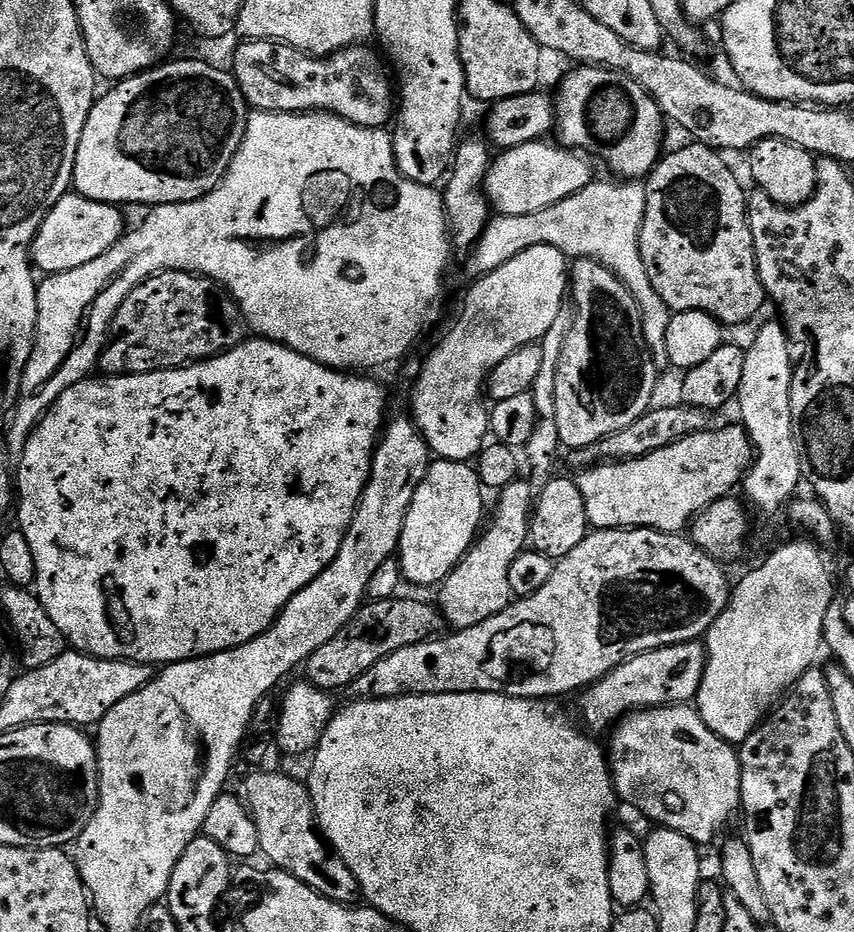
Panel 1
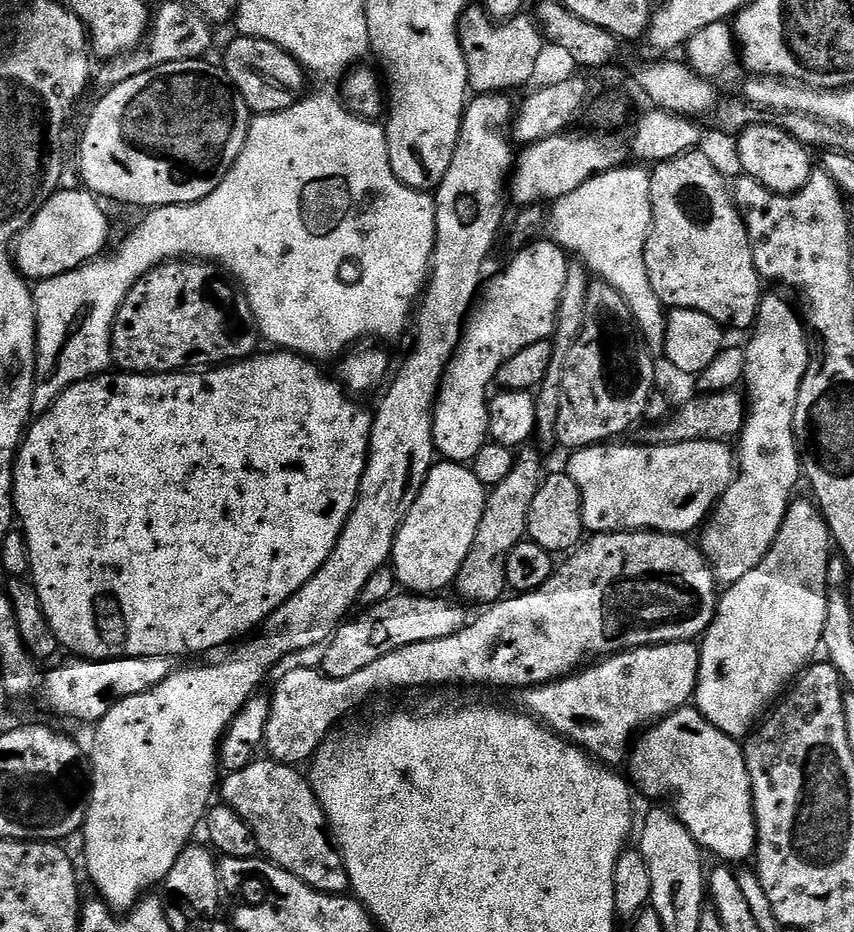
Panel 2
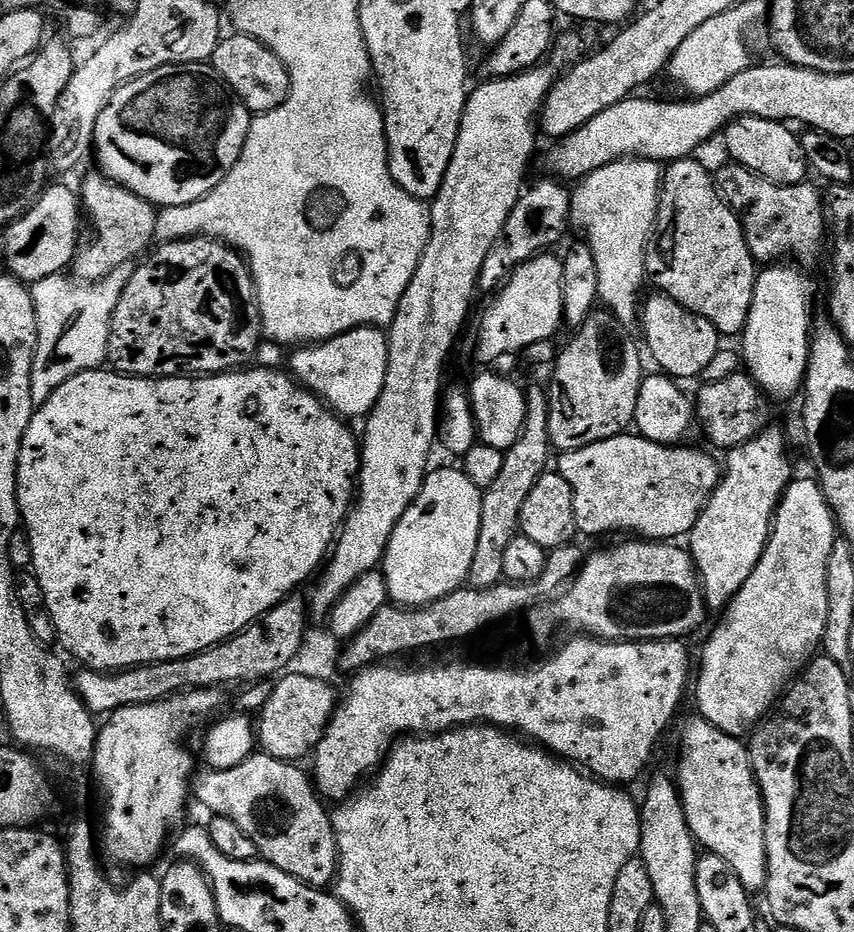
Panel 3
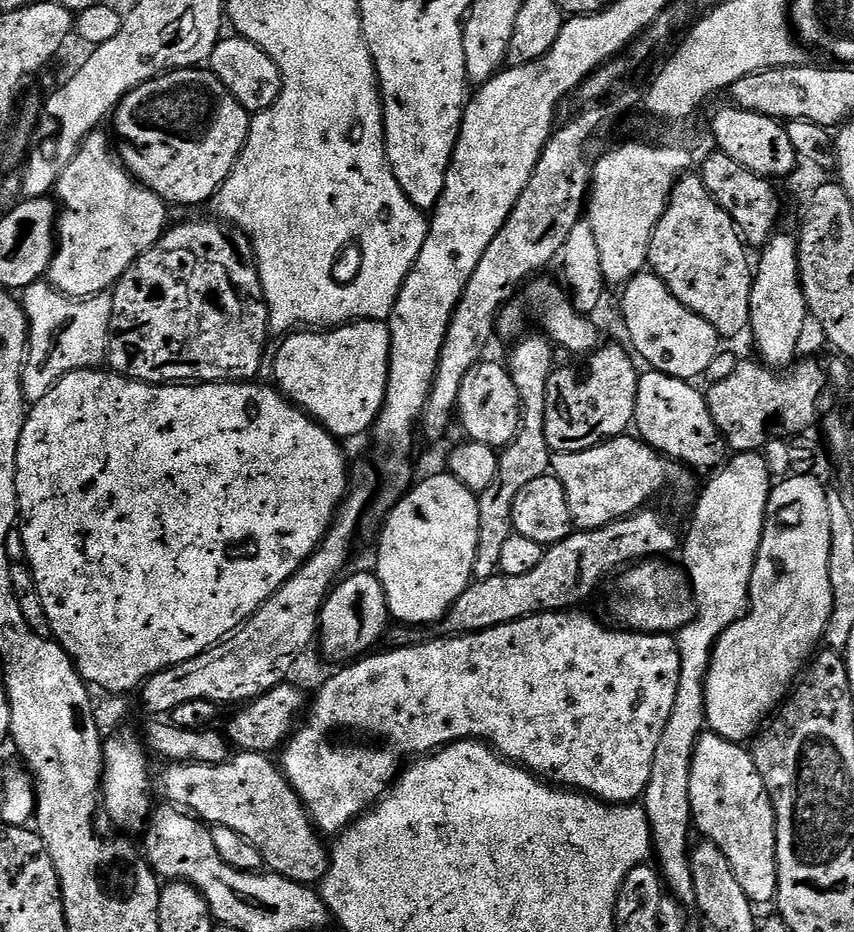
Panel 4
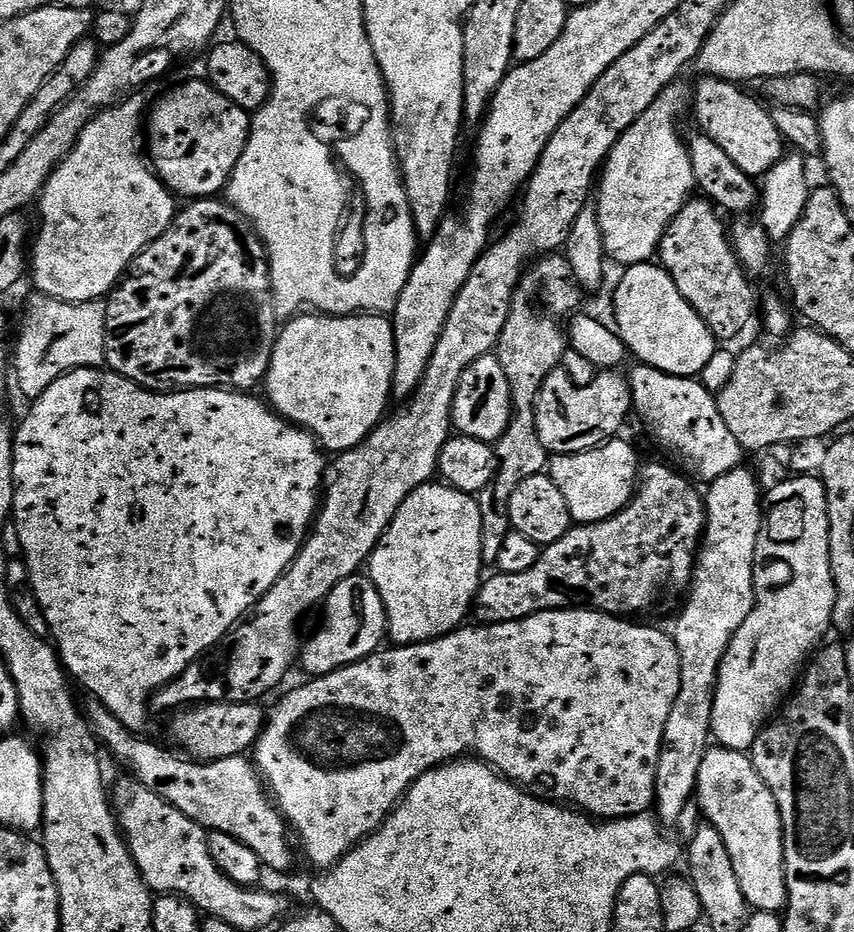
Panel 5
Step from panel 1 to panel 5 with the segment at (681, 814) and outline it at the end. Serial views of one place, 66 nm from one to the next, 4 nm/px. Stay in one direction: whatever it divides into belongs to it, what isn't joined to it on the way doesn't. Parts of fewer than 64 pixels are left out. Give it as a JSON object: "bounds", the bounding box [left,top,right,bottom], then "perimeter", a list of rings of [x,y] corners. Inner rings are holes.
{"bounds":[694,746,788,913],"perimeter":[[[719,746],[709,747],[698,770],[694,800],[695,803],[700,803],[700,808],[704,811],[703,819],[712,824],[718,834],[722,834],[722,842],[726,842],[726,850],[730,850],[730,862],[734,862],[734,874],[738,874],[738,886],[742,886],[742,894],[749,909],[783,913],[788,907],[788,891],[784,873],[782,814],[774,794],[768,789],[766,782],[762,782],[758,770],[753,766],[751,755]]]}

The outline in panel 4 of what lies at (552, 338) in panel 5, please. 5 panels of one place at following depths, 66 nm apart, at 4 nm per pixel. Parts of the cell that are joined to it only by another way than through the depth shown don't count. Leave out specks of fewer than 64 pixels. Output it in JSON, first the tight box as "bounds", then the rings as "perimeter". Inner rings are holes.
{"bounds":[473,335,554,580],"perimeter":[[[547,335],[528,336],[517,339],[512,353],[506,359],[506,367],[520,399],[520,429],[514,439],[499,453],[498,474],[485,492],[479,493],[478,499],[478,550],[474,558],[473,577],[485,580],[497,575],[502,562],[502,549],[506,541],[514,535],[512,515],[514,498],[524,487],[534,482],[534,478],[549,475],[552,467],[553,451],[546,442],[546,394],[548,379],[553,374],[552,351],[554,345]],[[528,336],[528,337],[527,337]],[[525,339],[525,340],[524,340]]]}

